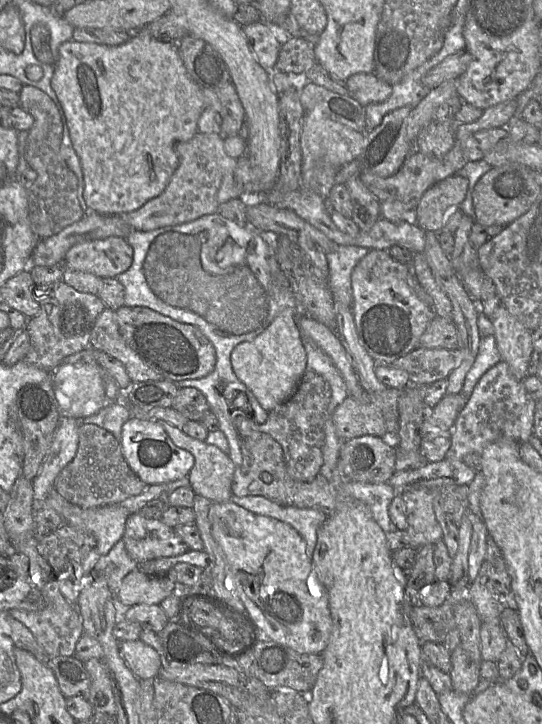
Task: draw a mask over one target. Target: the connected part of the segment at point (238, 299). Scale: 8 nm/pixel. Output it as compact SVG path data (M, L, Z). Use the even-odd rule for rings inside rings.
M219 213L209 214L202 216L194 221L183 223L180 225L175 226L167 226L163 228L158 228L151 231L132 231L127 237L126 241L131 245L133 248L133 262L130 268L122 273L119 274L116 279L124 286L125 289L125 298L124 298L124 306L140 306L140 307L147 307L150 308L156 312L159 312L163 315L166 315L178 322L191 324L196 326L212 343L215 352L216 352L216 364L214 370L208 374L205 377L199 378L199 379L188 379L184 381L178 381L176 384L177 388L196 388L199 391L203 393L203 395L206 397L207 402L210 407L210 411L214 413L218 419L219 422L219 430L222 431L225 434L225 438L228 441L229 449L228 449L228 456L234 463L235 467L238 467L242 464L242 451L240 446L240 438L238 435L238 422L240 425L245 425L249 421L253 421L257 424L263 424L266 422L268 418L268 413L259 403L253 392L236 376L232 369L231 364L231 354L232 351L236 346L238 346L240 343L248 342L253 340L255 337L257 337L259 334L261 334L273 321L273 319L286 307L296 307L299 311L298 317L302 316L304 311L300 307L300 304L293 293L290 282L288 278L285 276L285 274L282 272L282 270L279 267L278 262L276 261L276 255L270 256L269 252L269 246L267 242L263 239L261 236L261 232L257 230L255 227L253 227L250 224L246 224L244 226L238 225L232 220L229 220L223 216L221 216ZM239 395L239 397L245 398L244 400L238 398L234 404L237 404L239 407L239 404L242 404L242 408L237 409L237 411L232 414L231 409L229 405L234 402L236 399L236 396Z

